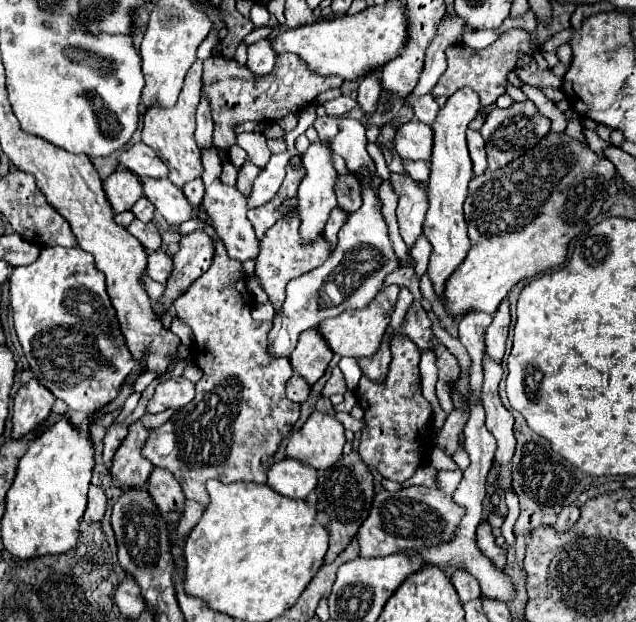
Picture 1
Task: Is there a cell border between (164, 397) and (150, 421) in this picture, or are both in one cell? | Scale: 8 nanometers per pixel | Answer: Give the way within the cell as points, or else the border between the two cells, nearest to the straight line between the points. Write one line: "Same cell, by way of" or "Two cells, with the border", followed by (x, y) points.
Two cells, with the border (148, 414), (161, 413), (161, 411), (165, 411), (165, 409), (176, 410)

